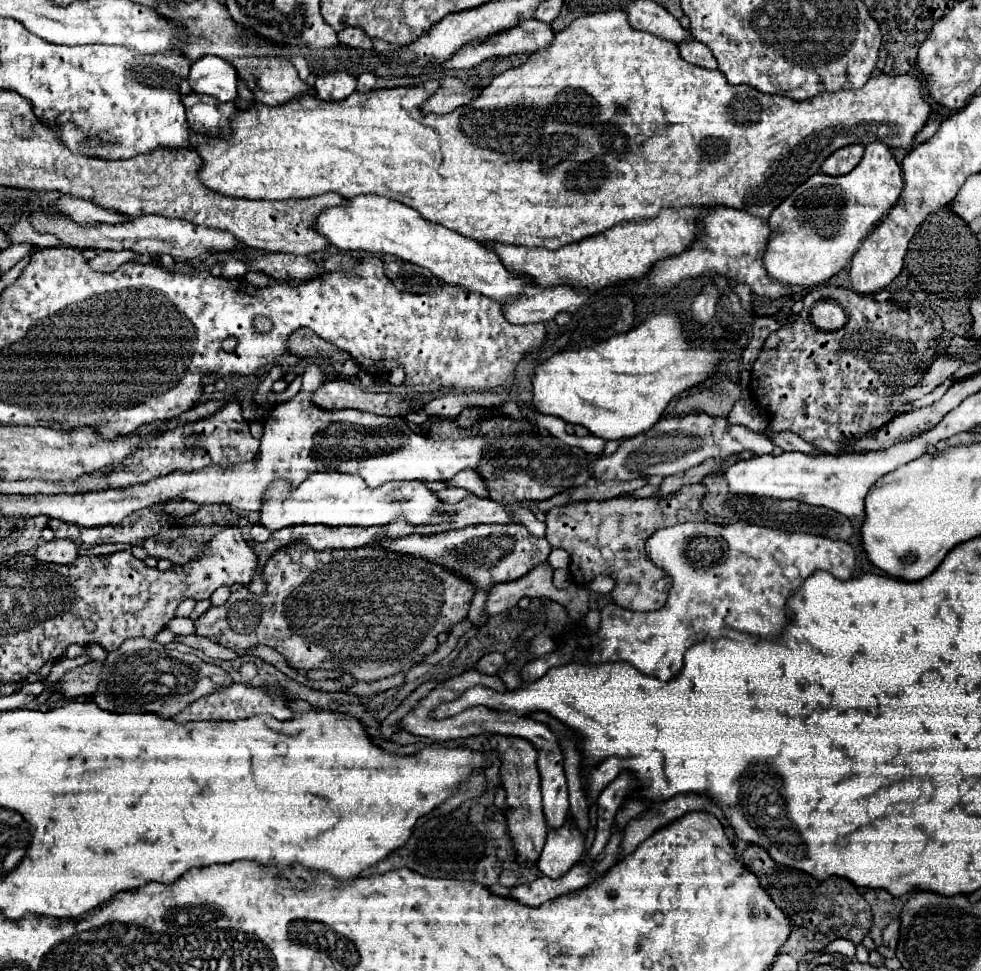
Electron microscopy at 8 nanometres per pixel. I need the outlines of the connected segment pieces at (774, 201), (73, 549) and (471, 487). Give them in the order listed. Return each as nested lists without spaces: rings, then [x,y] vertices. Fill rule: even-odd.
[[[604,11],[598,15],[584,15],[572,21],[566,29],[558,31],[552,43],[546,49],[532,53],[526,63],[512,67],[494,77],[490,85],[486,85],[478,99],[470,105],[454,109],[448,115],[424,115],[420,105],[428,95],[438,89],[438,79],[424,81],[416,87],[396,87],[396,89],[374,89],[368,93],[352,93],[344,101],[320,101],[314,95],[298,97],[284,105],[268,107],[264,103],[254,103],[250,109],[240,109],[230,117],[232,133],[228,137],[208,137],[190,129],[188,147],[194,149],[200,159],[202,167],[198,171],[200,183],[206,189],[222,193],[226,197],[242,197],[242,199],[268,199],[268,201],[282,201],[282,199],[304,199],[312,195],[322,195],[334,191],[344,199],[356,195],[384,195],[388,199],[400,201],[412,209],[416,209],[426,221],[444,225],[464,237],[484,241],[500,241],[504,245],[522,245],[522,247],[546,247],[546,249],[560,249],[568,243],[580,241],[584,237],[596,235],[606,231],[622,221],[632,219],[648,219],[660,213],[662,209],[680,209],[680,207],[702,207],[702,205],[722,205],[732,209],[742,209],[752,215],[768,219],[770,213],[788,197],[792,191],[802,185],[808,177],[818,173],[822,161],[830,157],[836,149],[860,143],[868,145],[880,141],[892,149],[908,149],[912,137],[918,133],[920,127],[930,117],[930,103],[924,99],[922,79],[916,75],[898,75],[888,77],[884,73],[872,77],[862,89],[856,91],[836,91],[836,93],[822,93],[820,97],[812,97],[808,101],[788,101],[782,95],[766,95],[758,89],[746,85],[728,85],[724,75],[714,69],[700,69],[696,65],[686,63],[676,43],[660,39],[646,31],[636,31],[628,25],[624,11]]]
[[[54,539],[50,543],[42,543],[34,557],[38,561],[46,561],[46,563],[72,563],[76,557],[78,557],[78,547],[74,541],[68,541],[68,539]]]
[[[464,469],[460,471],[456,477],[452,477],[448,483],[448,487],[460,487],[460,489],[466,489],[468,493],[476,495],[476,497],[488,497],[488,489],[484,485],[484,479],[480,477],[478,471],[474,469]]]

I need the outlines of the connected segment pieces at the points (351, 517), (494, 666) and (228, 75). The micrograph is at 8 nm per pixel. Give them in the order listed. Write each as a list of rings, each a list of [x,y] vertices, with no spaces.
[[[312,473],[300,485],[292,485],[286,479],[274,479],[262,493],[260,521],[258,525],[268,531],[278,531],[292,525],[386,525],[392,519],[404,517],[412,525],[422,523],[440,523],[446,515],[438,513],[438,507],[444,505],[436,495],[420,481],[392,481],[376,489],[370,489],[360,475],[348,473]]]
[[[488,653],[488,655],[484,655],[484,657],[476,663],[476,669],[478,669],[480,673],[486,673],[486,675],[496,675],[498,669],[504,669],[506,665],[508,665],[508,661],[506,661],[504,655],[500,655],[500,653]]]
[[[204,55],[192,63],[188,83],[198,95],[212,95],[218,101],[234,101],[236,93],[236,69],[228,61],[216,55]]]

